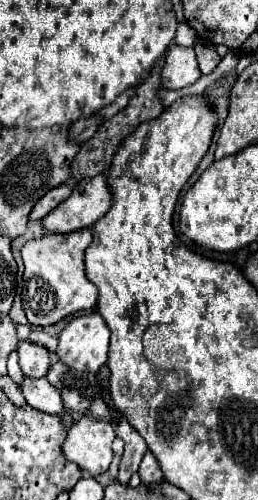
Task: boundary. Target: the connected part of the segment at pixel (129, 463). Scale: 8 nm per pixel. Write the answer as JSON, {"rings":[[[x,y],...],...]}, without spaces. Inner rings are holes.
{"rings":[[[121,418],[119,426],[117,426],[117,436],[125,442],[125,454],[119,464],[119,478],[117,480],[121,484],[127,484],[131,474],[135,474],[139,470],[139,464],[149,448],[145,444],[145,440],[141,438],[141,434],[125,418]]]}

